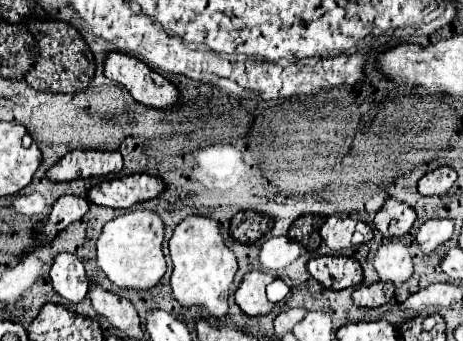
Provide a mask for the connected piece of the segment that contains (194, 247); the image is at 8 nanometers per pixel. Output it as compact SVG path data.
M187 217L175 227L169 241L169 251L173 261L171 289L175 301L187 309L203 307L211 317L223 319L229 311L227 297L233 277L237 273L237 261L233 251L223 243L217 223L209 217Z

